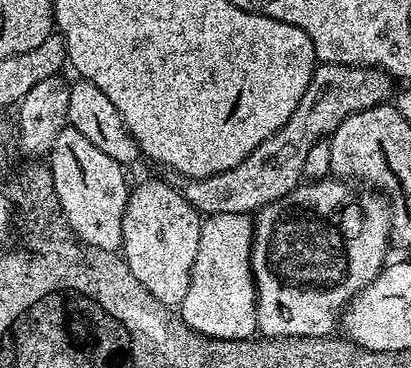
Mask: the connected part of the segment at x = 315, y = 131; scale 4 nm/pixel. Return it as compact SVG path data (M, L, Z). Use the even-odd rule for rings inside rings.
M318 64L291 119L287 119L287 123L283 123L279 131L275 131L255 151L251 151L251 155L247 155L243 163L231 167L231 171L186 180L183 185L185 198L202 215L256 214L264 205L283 199L302 184L307 151L311 151L317 141L332 135L339 123L343 123L343 119L388 102L395 93L393 85L395 86L394 78L381 69L363 65Z

